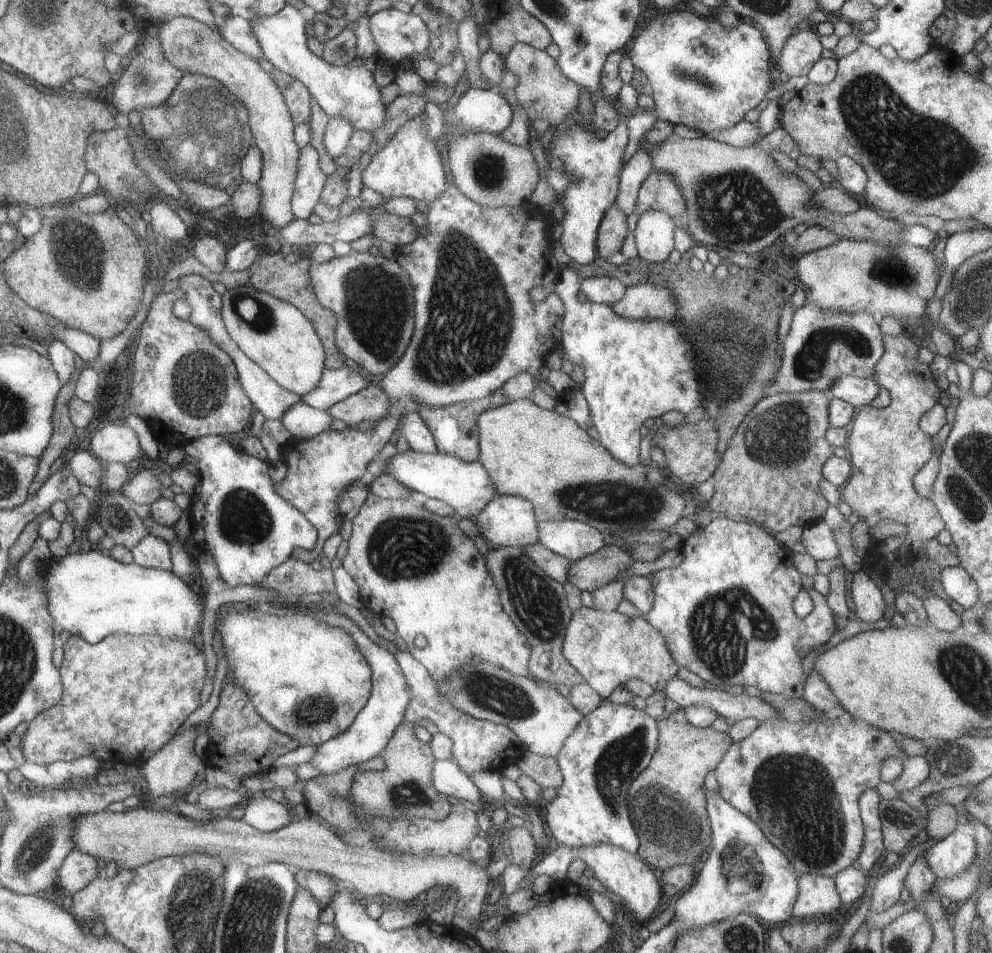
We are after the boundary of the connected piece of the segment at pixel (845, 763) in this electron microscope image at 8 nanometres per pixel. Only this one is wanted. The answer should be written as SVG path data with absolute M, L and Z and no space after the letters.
M811 671L807 676L802 698L808 701L811 707L815 708L817 716L814 719L809 723L791 723L782 718L778 718L775 721L764 721L759 723L758 728L756 728L750 736L747 736L744 740L732 743L732 746L730 746L728 752L722 757L722 760L718 763L714 772L719 784L719 795L726 802L729 802L730 806L737 808L746 814L746 816L750 817L766 835L766 838L769 838L769 841L774 844L774 846L777 846L778 850L781 850L790 859L792 866L794 866L800 875L815 874L833 877L841 870L849 867L852 862L859 857L863 845L865 834L859 809L860 795L868 789L875 789L876 785L881 783L880 767L881 762L885 758L900 757L904 760L906 756L895 743L895 738L892 734L877 729L866 722L857 721L849 712L846 712L846 709L843 709L842 703L834 694L834 691L827 685L827 682L818 671Z

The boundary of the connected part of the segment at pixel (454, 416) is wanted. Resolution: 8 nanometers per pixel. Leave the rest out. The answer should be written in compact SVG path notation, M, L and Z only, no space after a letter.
M496 392L489 394L480 401L461 402L456 405L448 405L443 407L416 407L416 411L421 414L424 422L430 427L434 435L437 450L440 453L454 455L456 458L463 459L466 462L473 463L478 461L479 455L479 436L477 427L477 418L479 414L493 409L497 406L502 406L508 403L504 397L504 392Z

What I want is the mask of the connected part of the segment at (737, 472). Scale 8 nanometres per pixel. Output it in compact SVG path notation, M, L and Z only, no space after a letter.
M824 391L776 393L760 400L738 426L718 468L712 474L715 492L704 509L710 511L714 517L722 516L755 523L771 534L790 526L806 527L822 520L829 504L820 493L818 484L823 477L822 467L834 456L834 447L825 437L831 427L829 402L830 396Z

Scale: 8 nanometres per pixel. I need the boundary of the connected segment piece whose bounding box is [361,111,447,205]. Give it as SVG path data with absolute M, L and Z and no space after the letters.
M424 111L407 121L397 130L392 140L381 147L380 152L373 154L371 162L361 172L361 183L364 187L370 187L387 199L417 198L418 202L422 200L427 205L441 196L447 172L444 172L440 160L440 148L436 148L438 144L429 137L425 129L423 114Z

